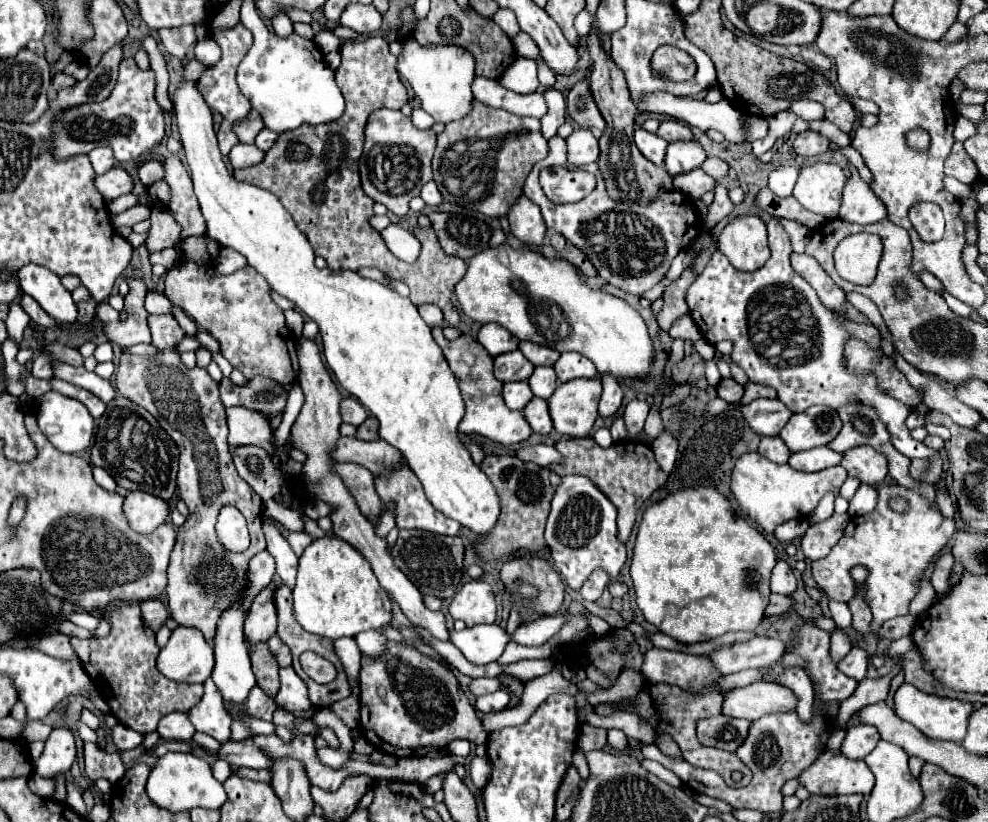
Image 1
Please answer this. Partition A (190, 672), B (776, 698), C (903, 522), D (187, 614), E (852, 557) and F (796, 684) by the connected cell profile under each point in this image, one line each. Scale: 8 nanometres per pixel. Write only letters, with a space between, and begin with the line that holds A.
A
B
C E
D
F

